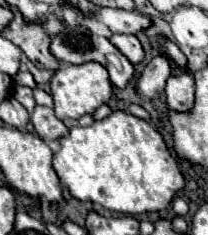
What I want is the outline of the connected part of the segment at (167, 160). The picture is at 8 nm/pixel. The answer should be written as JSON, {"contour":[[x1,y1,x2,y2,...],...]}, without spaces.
{"contour":[[115,110,111,118,97,120,91,126,71,126,69,134,59,138,61,148,53,156,53,168,61,186,81,202,93,202,117,214,157,212,171,204,185,178,177,160,169,154,163,136,145,120]]}

